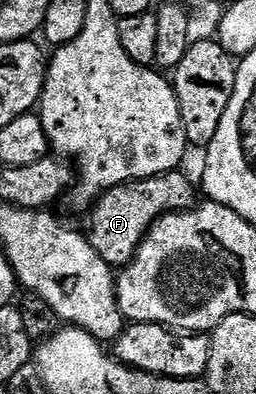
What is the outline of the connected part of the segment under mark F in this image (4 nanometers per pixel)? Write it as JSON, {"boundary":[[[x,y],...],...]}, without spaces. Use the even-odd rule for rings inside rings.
{"boundary":[[[181,171],[119,185],[108,193],[102,193],[92,206],[93,230],[88,231],[87,238],[106,263],[112,267],[124,267],[133,260],[145,234],[160,217],[184,211],[193,204],[193,185]]]}

